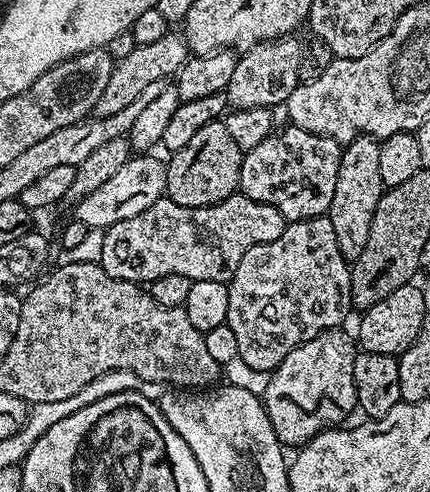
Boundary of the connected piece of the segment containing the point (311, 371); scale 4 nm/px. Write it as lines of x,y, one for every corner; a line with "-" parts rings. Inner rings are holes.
347,329
322,331
317,337
297,345
297,349
293,349
293,353
289,353
289,357
285,357
285,361
281,361
281,365
271,372
267,393
262,396
269,421
279,423
279,407
283,407
283,403
279,403
279,399
287,399
287,395
291,395
291,399
299,399
299,403
301,403
303,399
307,401
309,397
315,399
319,395
319,393
315,393
317,383
353,381
353,361
356,354
356,340
353,338
352,332
350,335

